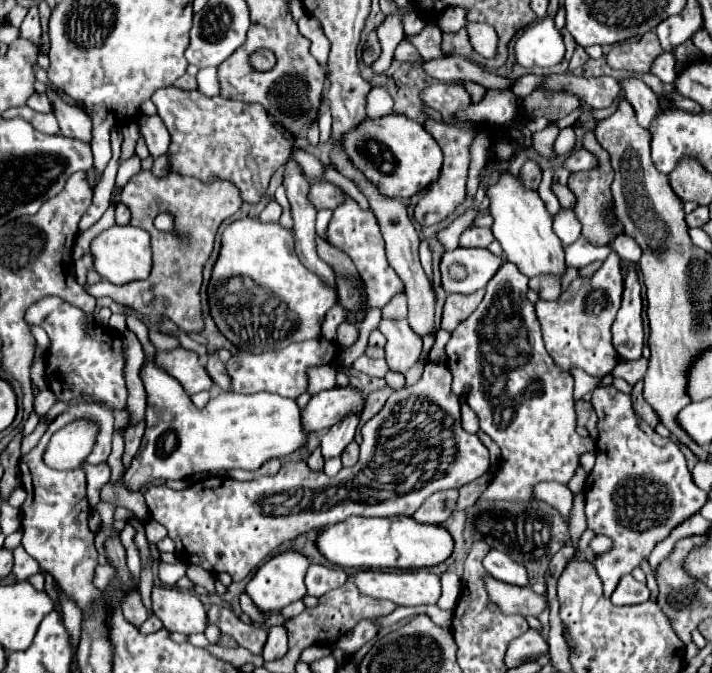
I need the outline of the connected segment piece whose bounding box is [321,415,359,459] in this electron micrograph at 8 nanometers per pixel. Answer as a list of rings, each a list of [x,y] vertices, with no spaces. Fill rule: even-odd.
[[[347,415],[341,423],[333,425],[323,441],[321,441],[321,453],[323,453],[323,459],[333,459],[333,457],[339,457],[343,453],[343,449],[353,441],[355,437],[355,429],[357,429],[357,423],[359,423],[359,415]]]

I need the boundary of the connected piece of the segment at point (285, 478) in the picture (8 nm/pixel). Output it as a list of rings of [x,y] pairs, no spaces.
[[[427,361],[425,369],[423,369],[423,375],[421,379],[413,385],[413,387],[403,387],[399,391],[393,391],[391,397],[387,399],[385,407],[373,417],[369,419],[365,425],[363,425],[363,443],[361,443],[361,457],[359,461],[353,465],[353,467],[347,467],[347,469],[341,469],[335,477],[327,477],[325,473],[317,473],[317,471],[311,471],[307,467],[305,461],[299,461],[299,463],[285,463],[277,475],[271,475],[271,477],[261,477],[261,479],[255,479],[255,481],[237,481],[237,479],[229,479],[229,477],[209,477],[209,479],[203,479],[191,487],[185,487],[181,491],[175,491],[175,489],[169,489],[167,485],[151,485],[147,491],[145,491],[145,501],[147,501],[147,507],[153,515],[153,519],[157,519],[163,527],[167,527],[169,531],[169,537],[173,539],[175,543],[175,555],[187,563],[187,565],[199,565],[203,569],[207,569],[209,573],[221,573],[221,571],[227,571],[233,581],[241,581],[245,579],[253,569],[259,567],[261,561],[265,561],[283,541],[289,541],[289,539],[295,539],[297,535],[313,529],[313,527],[329,527],[329,525],[335,525],[339,521],[345,521],[347,517],[351,515],[363,515],[363,517],[395,517],[395,515],[407,515],[411,517],[419,505],[433,493],[441,491],[441,489],[459,489],[461,485],[465,483],[471,483],[473,479],[485,475],[489,469],[489,451],[487,447],[479,441],[477,435],[469,435],[467,431],[463,431],[461,427],[461,413],[459,413],[459,399],[457,395],[451,391],[451,371],[445,363],[433,363],[433,361]]]

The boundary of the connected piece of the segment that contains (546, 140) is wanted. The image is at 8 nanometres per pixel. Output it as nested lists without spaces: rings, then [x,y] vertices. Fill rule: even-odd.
[[[555,121],[547,123],[545,129],[541,129],[539,133],[535,133],[535,143],[537,143],[537,145],[533,145],[535,151],[537,151],[539,155],[545,155],[545,157],[557,157],[557,155],[551,151],[551,145],[553,145],[557,133],[559,133],[559,127],[555,125]]]

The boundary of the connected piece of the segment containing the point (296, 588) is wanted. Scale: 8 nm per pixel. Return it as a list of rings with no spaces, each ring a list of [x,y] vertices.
[[[281,551],[277,553],[275,557],[271,557],[269,561],[265,561],[257,571],[255,575],[251,577],[251,581],[247,583],[247,593],[249,597],[253,599],[253,603],[265,611],[277,611],[293,601],[299,601],[307,589],[305,589],[305,573],[307,573],[307,567],[309,567],[309,557],[305,557],[303,553],[297,553],[297,551]]]

